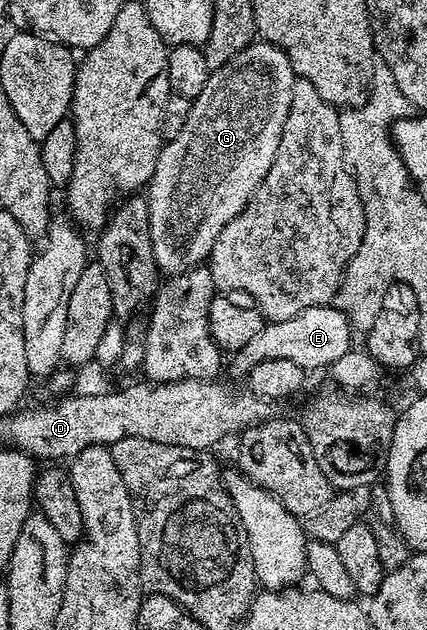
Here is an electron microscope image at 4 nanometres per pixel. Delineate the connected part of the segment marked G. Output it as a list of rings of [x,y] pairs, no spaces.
[[[264,42],[248,44],[239,54],[235,54],[233,60],[227,61],[221,68],[210,71],[207,86],[203,86],[203,94],[199,94],[189,105],[187,126],[183,126],[183,130],[179,130],[179,134],[175,134],[175,138],[162,147],[159,158],[155,162],[155,174],[147,185],[151,250],[158,269],[166,277],[178,276],[180,272],[204,265],[208,261],[223,226],[227,226],[227,222],[234,220],[244,210],[249,199],[255,194],[255,190],[263,182],[263,178],[267,178],[267,170],[271,170],[271,162],[275,162],[275,154],[279,150],[279,138],[283,134],[283,122],[287,122],[287,110],[291,110],[291,90],[294,79],[295,73],[287,54],[283,54],[283,50],[279,50],[274,44]]]

